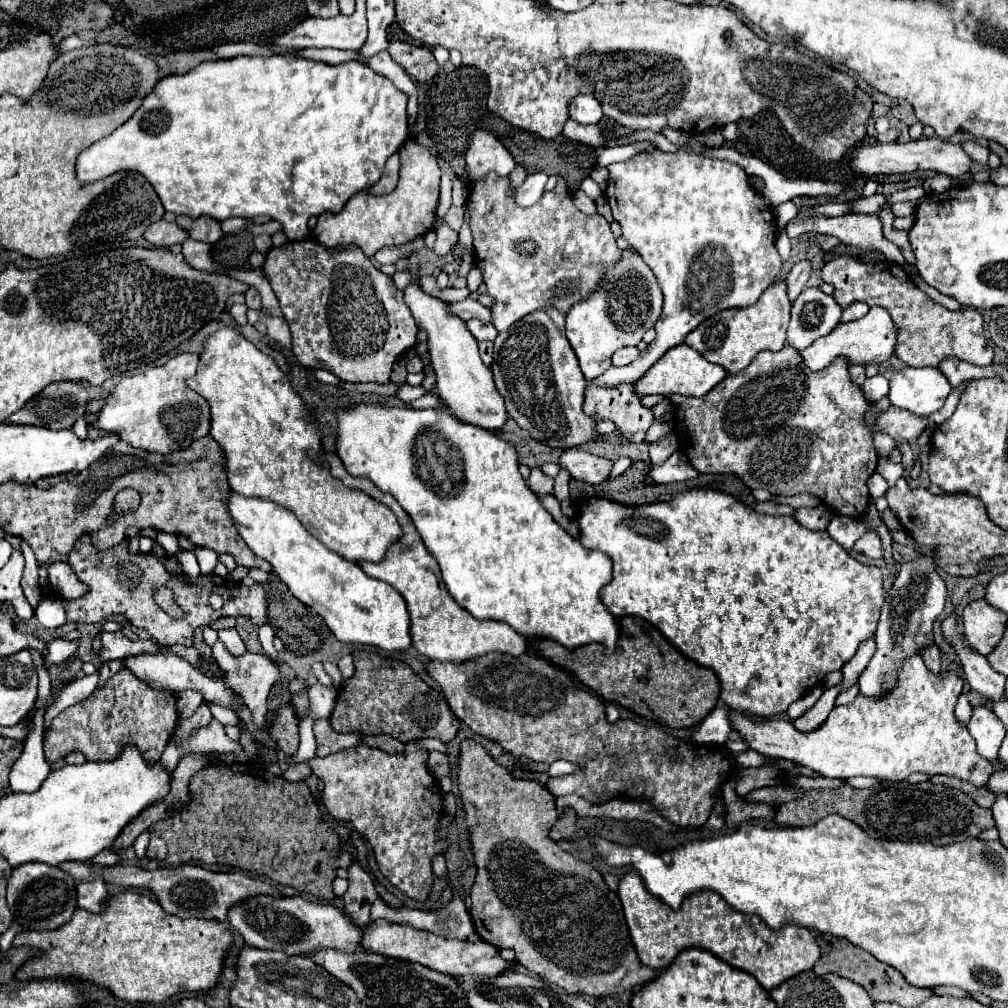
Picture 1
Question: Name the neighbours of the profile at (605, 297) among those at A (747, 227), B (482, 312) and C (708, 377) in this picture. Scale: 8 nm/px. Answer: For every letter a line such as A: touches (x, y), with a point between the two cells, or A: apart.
A: touches (655, 279)
B: apart
C: apart

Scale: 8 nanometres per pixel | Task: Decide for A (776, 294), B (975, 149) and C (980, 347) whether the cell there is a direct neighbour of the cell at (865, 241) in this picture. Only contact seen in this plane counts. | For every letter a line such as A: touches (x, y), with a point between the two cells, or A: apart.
A: apart
B: apart
C: touches (893, 262)

